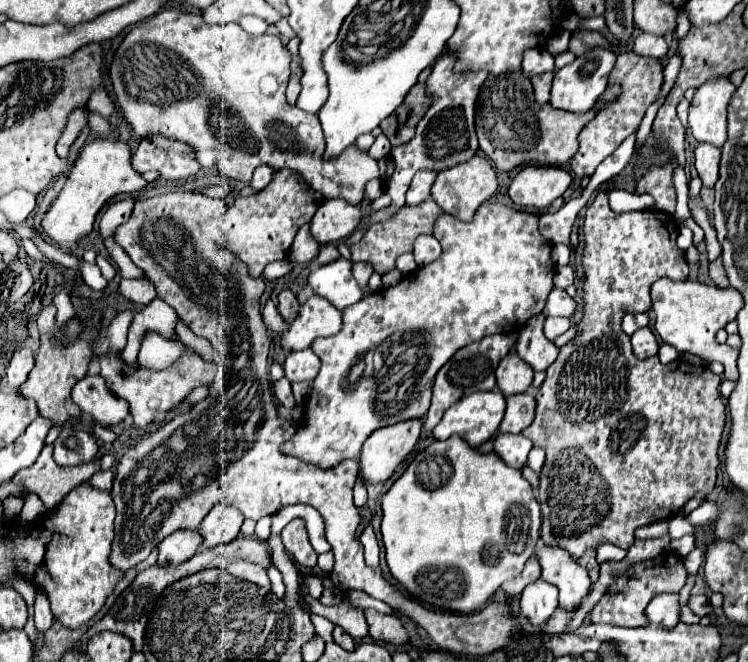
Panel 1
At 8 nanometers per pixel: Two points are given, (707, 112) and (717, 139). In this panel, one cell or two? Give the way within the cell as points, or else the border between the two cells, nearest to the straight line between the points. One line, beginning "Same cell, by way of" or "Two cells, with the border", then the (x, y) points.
Same cell, by way of (713, 126)

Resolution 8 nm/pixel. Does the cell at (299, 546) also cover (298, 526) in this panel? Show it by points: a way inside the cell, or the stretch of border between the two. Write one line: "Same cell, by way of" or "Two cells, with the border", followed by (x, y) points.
Same cell, by way of (295, 537)

